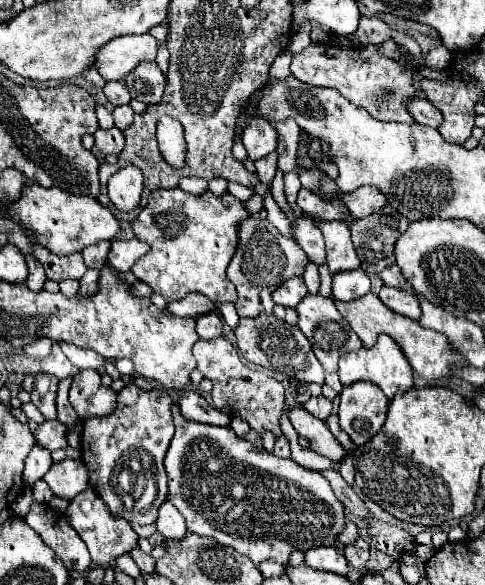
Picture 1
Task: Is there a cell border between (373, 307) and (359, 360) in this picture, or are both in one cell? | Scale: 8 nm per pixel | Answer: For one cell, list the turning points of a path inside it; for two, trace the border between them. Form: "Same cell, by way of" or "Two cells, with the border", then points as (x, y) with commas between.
Two cells, with the border (363, 346), (373, 347), (376, 344), (378, 335), (389, 335), (398, 344), (398, 347), (406, 356), (416, 375)

